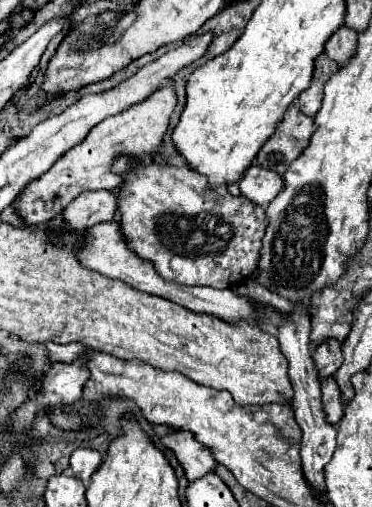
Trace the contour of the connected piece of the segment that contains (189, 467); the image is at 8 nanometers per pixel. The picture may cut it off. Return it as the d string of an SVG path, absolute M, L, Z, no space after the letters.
M176 431L172 435L166 435L162 437L162 443L176 453L188 481L198 481L206 473L214 471L218 465L212 457L212 451L200 445L200 441L196 441L196 437L188 431Z

